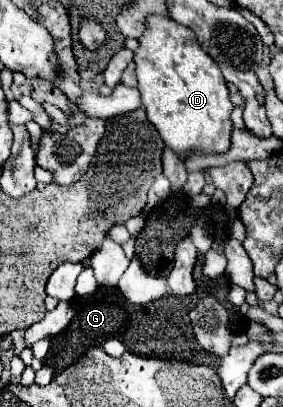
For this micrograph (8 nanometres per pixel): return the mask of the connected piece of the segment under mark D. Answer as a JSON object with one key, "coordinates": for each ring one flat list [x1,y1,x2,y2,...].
{"coordinates":[[157,16,147,18,147,28,139,38,141,48,135,52,137,64,137,80,141,102,147,110,147,118,157,128,165,146,169,146,175,154,191,156,191,154,225,154,231,146,231,110,233,104,229,100,229,90,223,74,219,74,219,66,215,60,199,48,199,40,193,30,187,30,183,24,177,24,171,18]]}

